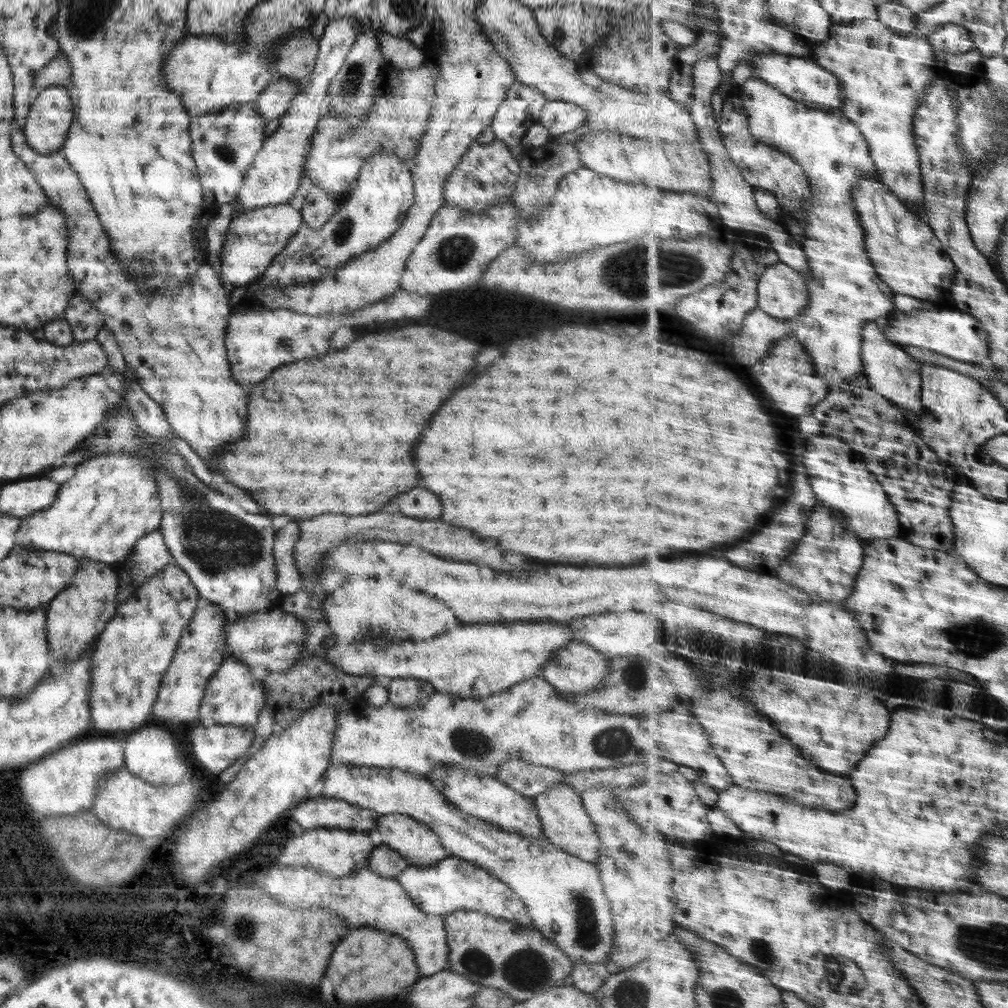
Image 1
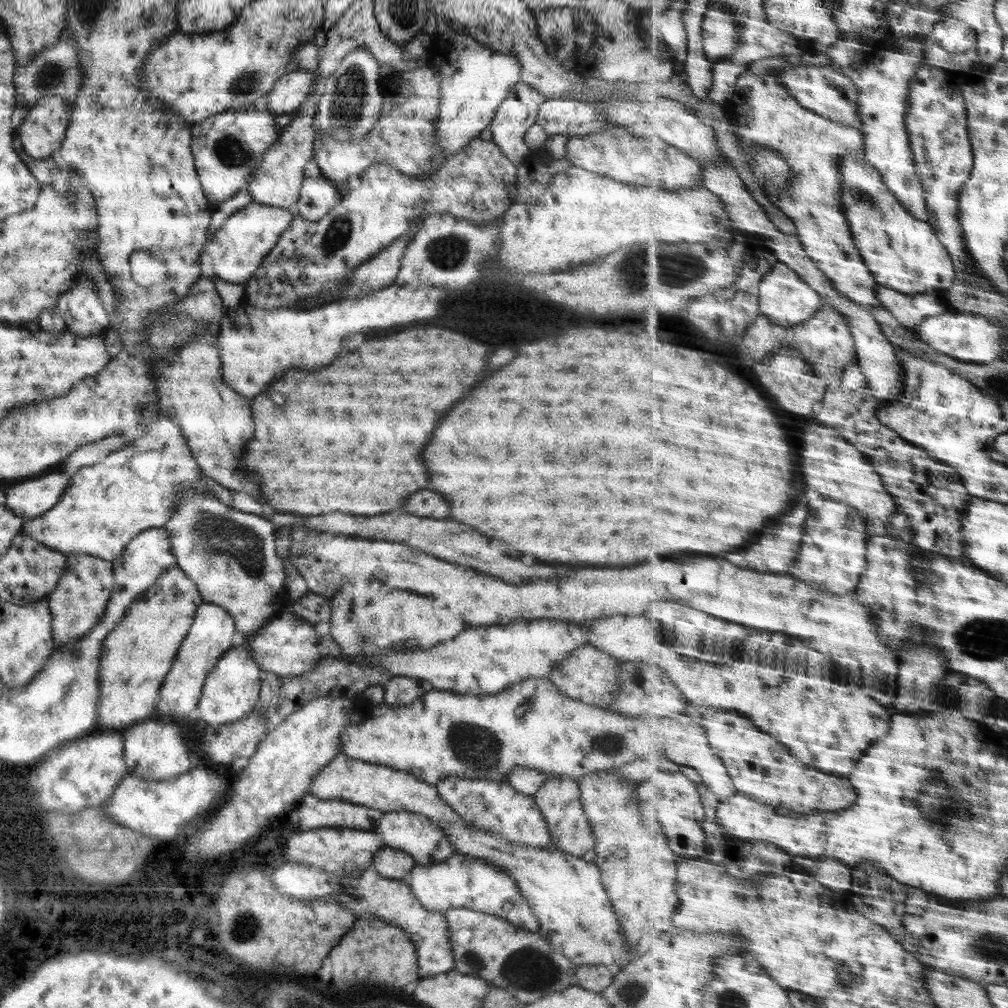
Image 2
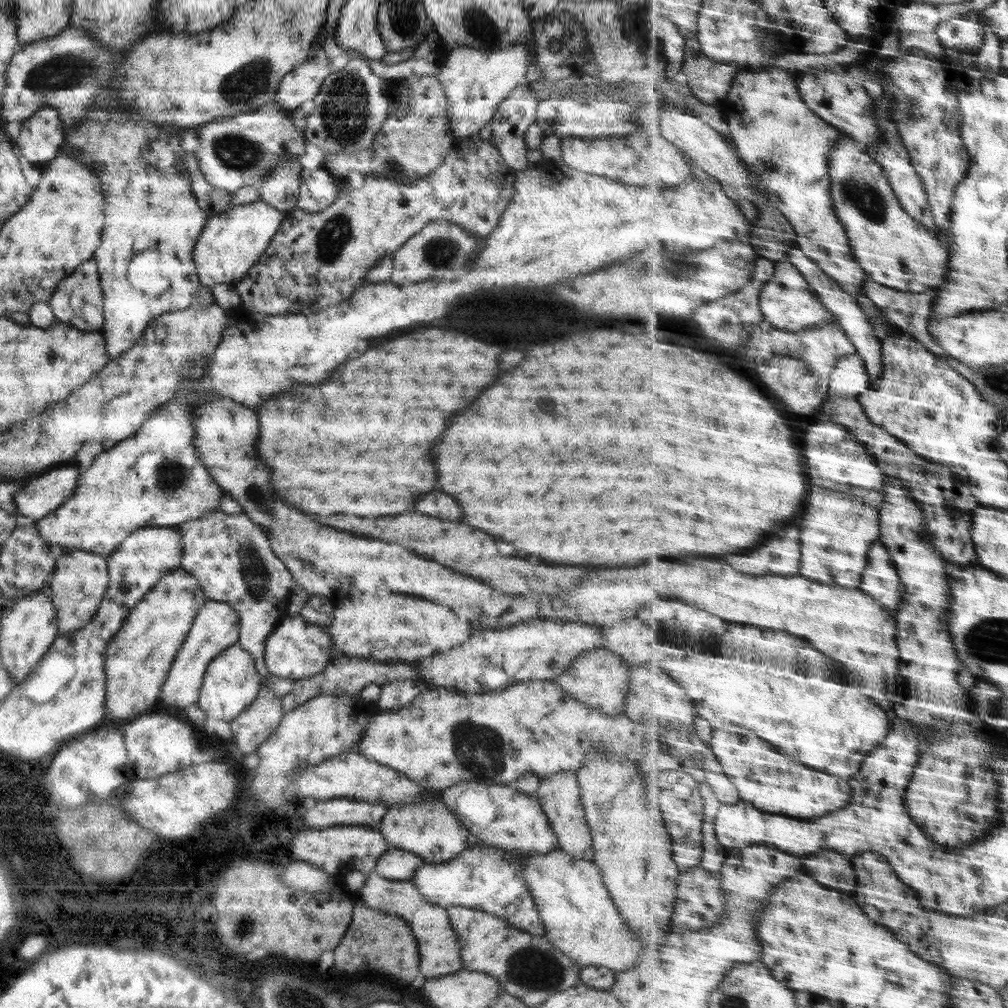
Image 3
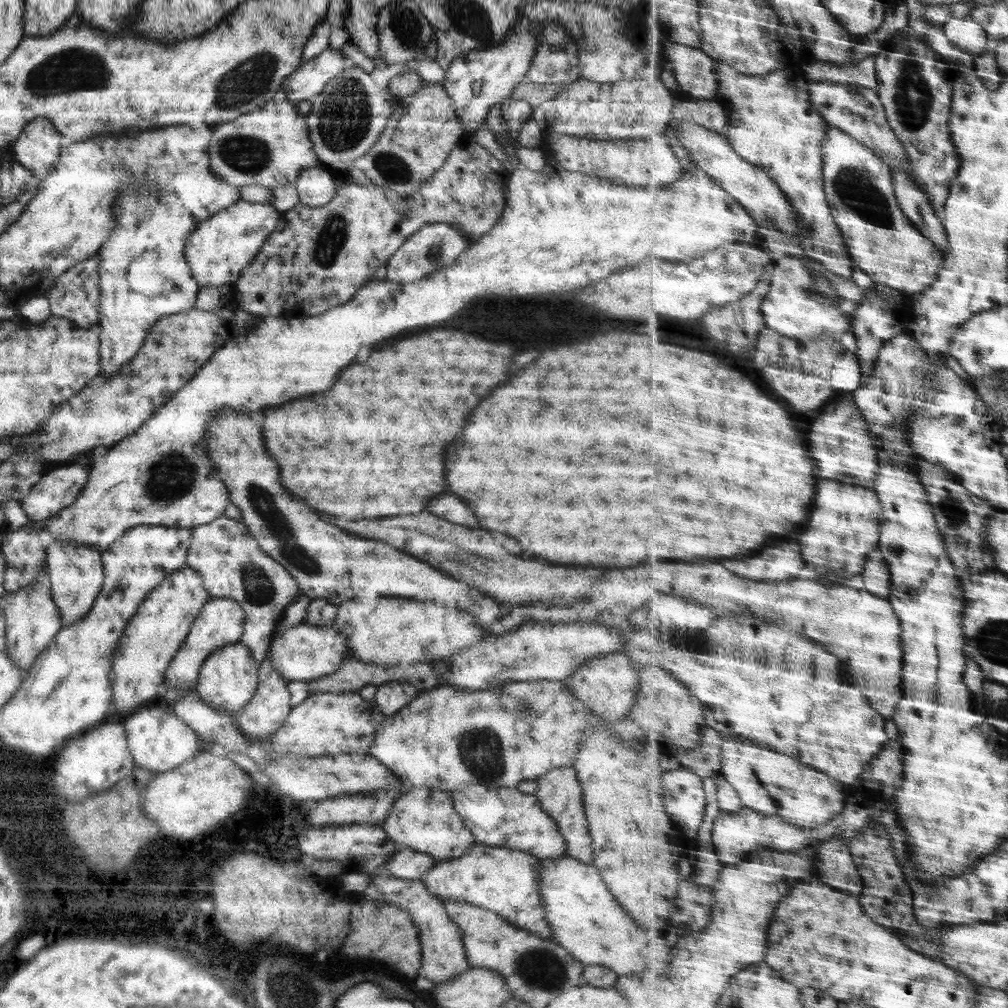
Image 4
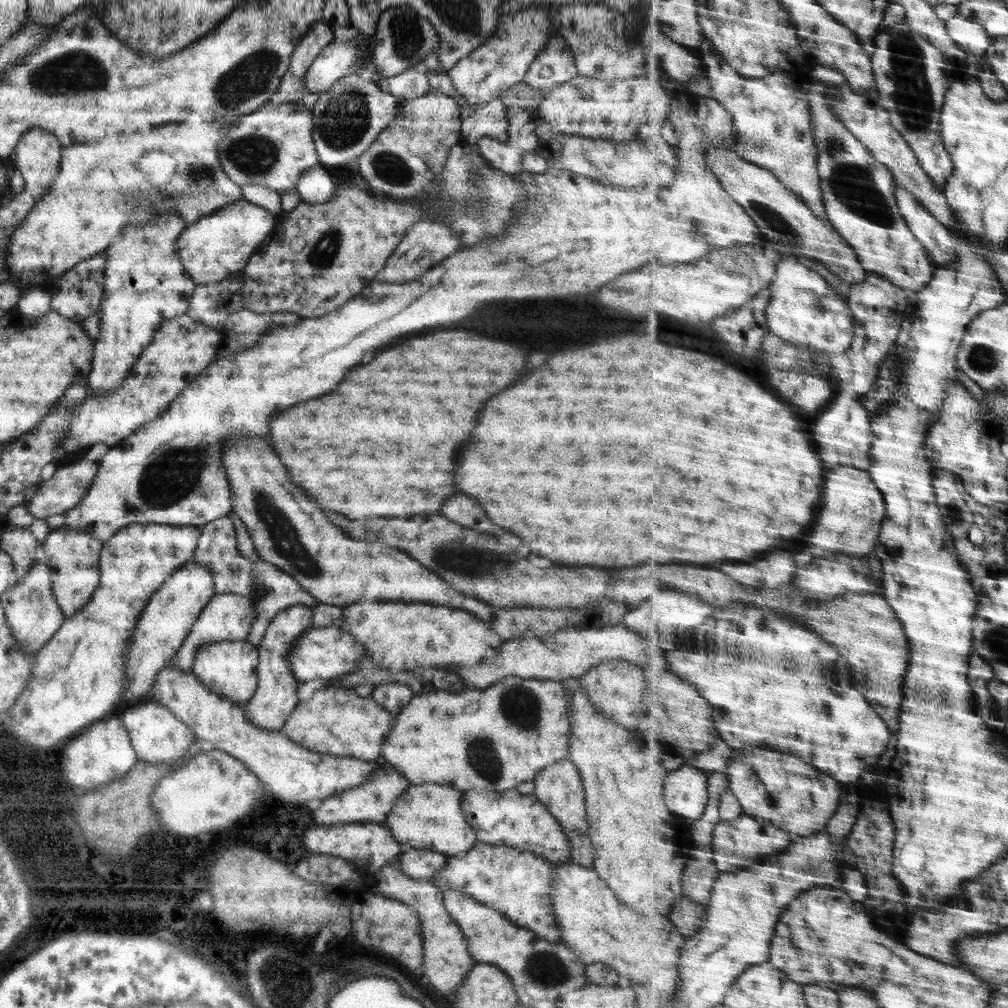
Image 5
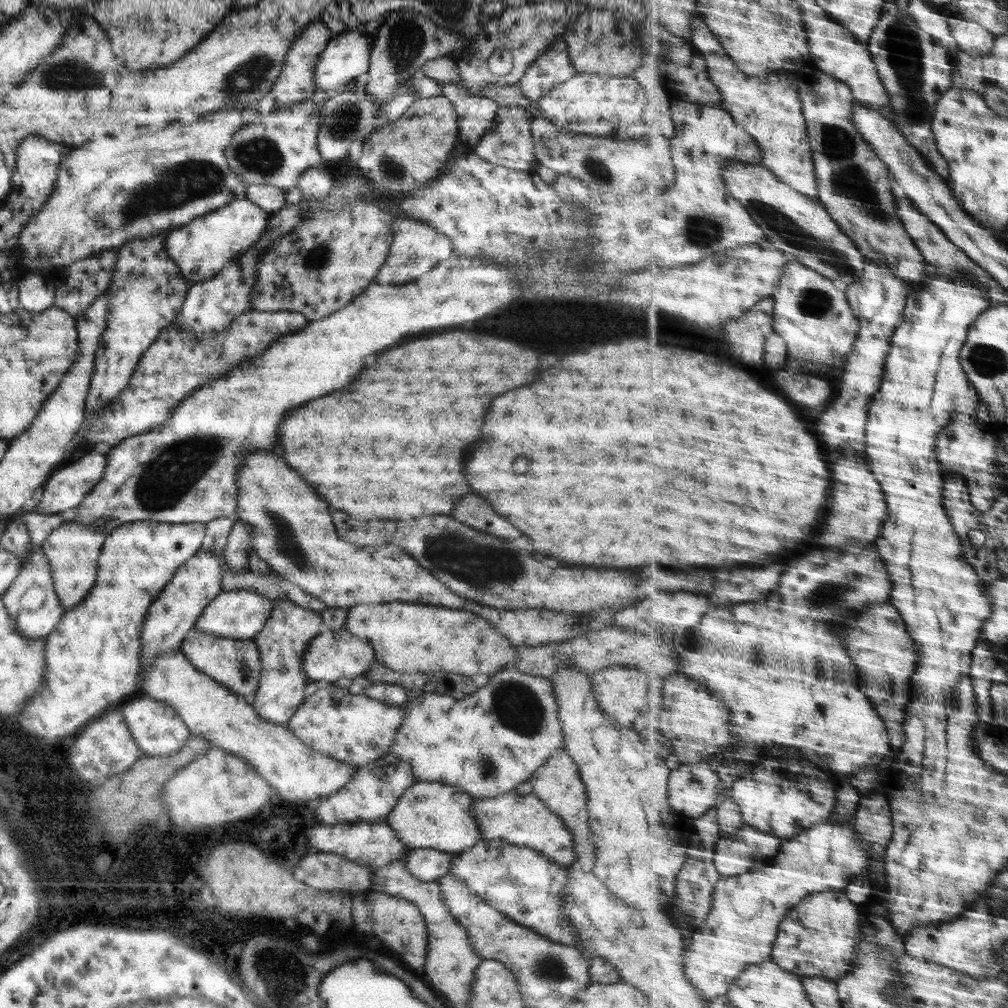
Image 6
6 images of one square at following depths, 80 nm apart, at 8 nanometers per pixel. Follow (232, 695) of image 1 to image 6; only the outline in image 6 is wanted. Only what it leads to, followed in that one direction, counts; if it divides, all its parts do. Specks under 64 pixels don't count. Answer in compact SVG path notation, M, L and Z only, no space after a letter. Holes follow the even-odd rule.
M191 627L185 633L179 650L202 675L209 677L214 683L226 688L229 692L250 699L256 691L261 672L261 663L254 640L219 638Z

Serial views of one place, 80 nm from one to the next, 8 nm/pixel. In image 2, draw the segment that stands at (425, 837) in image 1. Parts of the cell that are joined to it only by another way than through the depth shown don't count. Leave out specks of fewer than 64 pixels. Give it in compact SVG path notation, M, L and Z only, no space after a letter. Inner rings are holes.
M409 811L382 812L374 831L381 837L383 845L402 850L411 856L414 864L429 865L449 859L454 853L450 840L444 832L422 814Z

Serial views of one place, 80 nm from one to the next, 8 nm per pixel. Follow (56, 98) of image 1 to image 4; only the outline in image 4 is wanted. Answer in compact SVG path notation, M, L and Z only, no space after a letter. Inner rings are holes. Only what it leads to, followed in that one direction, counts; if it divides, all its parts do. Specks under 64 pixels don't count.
M47 116L27 123L9 148L15 164L43 180L59 156L62 136Z

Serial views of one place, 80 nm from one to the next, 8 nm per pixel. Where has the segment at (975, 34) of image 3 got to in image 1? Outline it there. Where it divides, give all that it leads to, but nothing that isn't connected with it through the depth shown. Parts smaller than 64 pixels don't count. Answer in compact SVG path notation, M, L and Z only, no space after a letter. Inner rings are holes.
M960 24L941 25L934 33L927 36L936 52L959 55L976 49L972 33Z

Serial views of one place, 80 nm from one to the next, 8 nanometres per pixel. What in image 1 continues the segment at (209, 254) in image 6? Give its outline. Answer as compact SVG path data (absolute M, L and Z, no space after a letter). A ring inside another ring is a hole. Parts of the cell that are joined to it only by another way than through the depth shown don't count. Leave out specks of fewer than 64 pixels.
M289 204L252 208L232 217L219 256L223 281L236 286L245 286L255 281L268 268L273 256L277 256L279 250L287 246L289 237L293 236L301 223L300 212Z

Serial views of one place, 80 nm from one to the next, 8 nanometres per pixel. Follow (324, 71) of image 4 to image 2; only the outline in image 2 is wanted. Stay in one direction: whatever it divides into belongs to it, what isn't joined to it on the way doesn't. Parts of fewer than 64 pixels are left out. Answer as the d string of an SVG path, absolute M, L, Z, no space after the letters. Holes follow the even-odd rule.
M293 68L275 81L273 88L259 106L275 116L293 113L301 106L306 96L312 94L314 80L315 73Z

